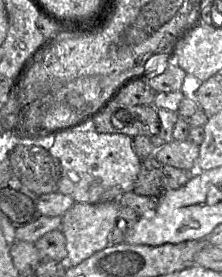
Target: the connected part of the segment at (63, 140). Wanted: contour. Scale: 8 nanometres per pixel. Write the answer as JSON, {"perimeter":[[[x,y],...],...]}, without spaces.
{"perimeter":[[[72,129],[56,134],[48,151],[60,165],[57,191],[70,196],[77,203],[117,201],[123,194],[133,191],[141,167],[132,137],[126,134]]]}

